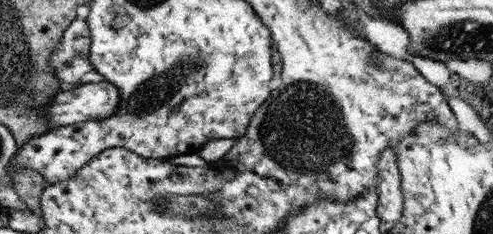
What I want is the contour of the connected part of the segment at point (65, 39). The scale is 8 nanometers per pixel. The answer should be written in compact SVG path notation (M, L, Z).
M74 20L65 29L59 46L53 51L49 65L64 88L80 83L82 75L94 71L89 62L90 30L84 20Z

